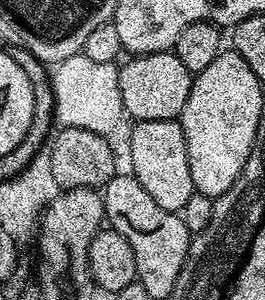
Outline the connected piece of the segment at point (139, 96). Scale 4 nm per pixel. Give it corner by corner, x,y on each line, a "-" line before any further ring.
156,52
146,56
133,56
119,68
119,94
125,107
124,115
139,120
177,120
183,106
187,106
187,94
191,94
194,73
179,62
177,53

